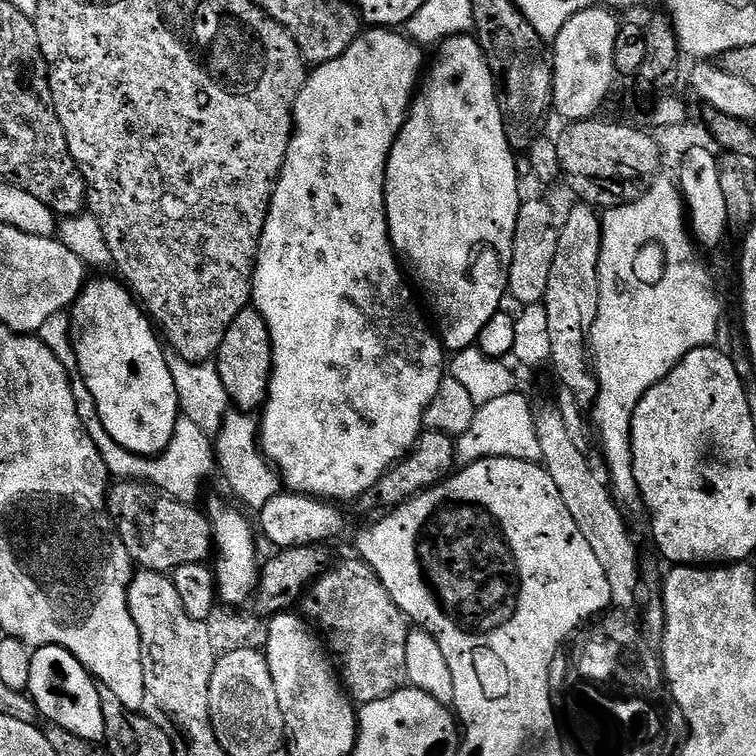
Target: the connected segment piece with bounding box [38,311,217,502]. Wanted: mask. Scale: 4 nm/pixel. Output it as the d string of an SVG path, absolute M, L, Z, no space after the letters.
M63 311L54 314L54 318L48 319L40 327L38 335L42 342L46 342L46 346L50 346L50 350L54 350L58 362L62 362L62 366L66 366L74 390L74 402L78 414L94 442L94 446L98 446L98 450L102 454L102 462L106 462L109 473L120 480L147 482L174 500L199 501L200 491L204 488L204 480L210 479L212 472L214 476L217 471L213 437L204 434L201 427L190 422L190 418L181 415L174 426L174 438L170 438L170 446L166 446L166 450L157 456L139 456L118 446L118 442L114 442L114 438L110 438L110 434L106 434L94 398L90 394L90 390L86 390L86 378L82 378L82 374L78 370L78 358L72 345L72 321L69 313Z

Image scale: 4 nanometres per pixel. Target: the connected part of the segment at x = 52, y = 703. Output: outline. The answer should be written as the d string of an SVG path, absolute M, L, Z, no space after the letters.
M53 644L35 649L30 662L28 692L41 717L45 721L49 720L49 725L63 728L65 732L83 740L103 741L104 719L100 705L100 688L94 677L82 666L82 662L78 662L78 658L70 654L70 650Z

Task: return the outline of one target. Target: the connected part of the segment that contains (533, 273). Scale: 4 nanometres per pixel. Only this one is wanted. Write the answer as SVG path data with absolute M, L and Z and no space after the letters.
M528 198L523 201L518 210L518 222L514 230L514 250L510 262L510 274L508 275L507 295L517 300L520 306L539 304L546 294L546 282L550 282L550 266L554 266L554 254L558 250L558 238L560 229L554 212L547 206L542 198Z

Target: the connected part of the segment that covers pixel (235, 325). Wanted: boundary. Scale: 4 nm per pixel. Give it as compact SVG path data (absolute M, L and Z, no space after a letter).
M254 306L243 308L230 322L230 330L222 338L222 346L216 351L214 365L222 378L231 407L242 412L259 413L268 400L268 387L272 377L272 339L266 326L266 318Z

